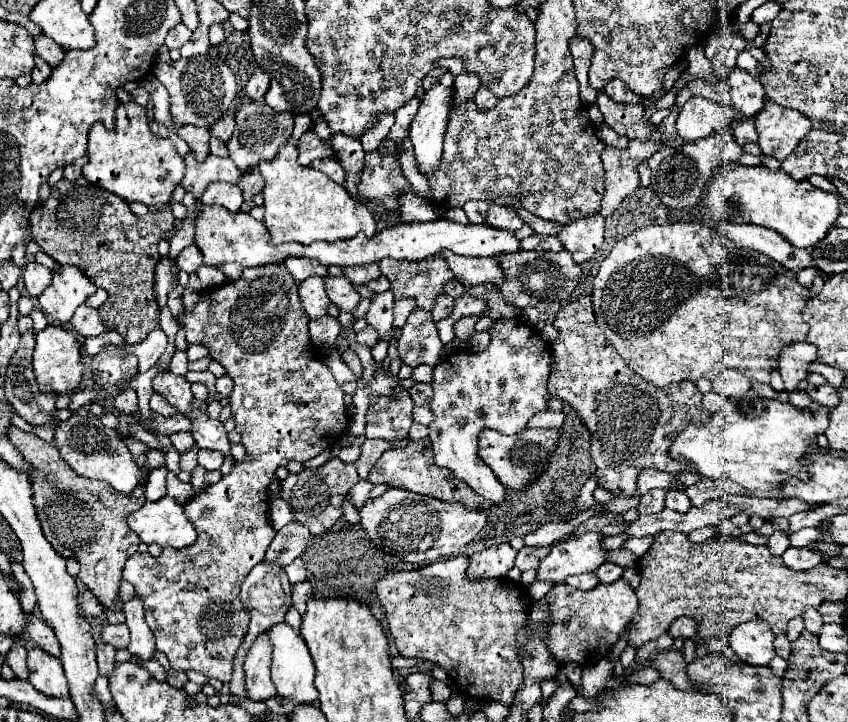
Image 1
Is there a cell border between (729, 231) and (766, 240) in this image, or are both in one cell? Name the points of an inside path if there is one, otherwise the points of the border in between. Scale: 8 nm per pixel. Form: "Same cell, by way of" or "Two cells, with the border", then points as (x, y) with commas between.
Same cell, by way of (748, 236)

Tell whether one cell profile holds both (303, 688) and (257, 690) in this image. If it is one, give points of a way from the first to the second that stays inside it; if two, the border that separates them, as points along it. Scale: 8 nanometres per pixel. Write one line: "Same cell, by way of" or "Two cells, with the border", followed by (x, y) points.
Two cells, with the border (264, 634), (268, 635), (268, 642), (271, 644), (272, 647), (270, 676), (273, 680), (273, 683), (275, 684), (278, 696)

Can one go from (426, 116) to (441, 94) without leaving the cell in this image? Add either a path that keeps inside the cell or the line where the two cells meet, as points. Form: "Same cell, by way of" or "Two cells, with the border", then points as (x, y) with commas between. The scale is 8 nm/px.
Same cell, by way of (433, 108)

